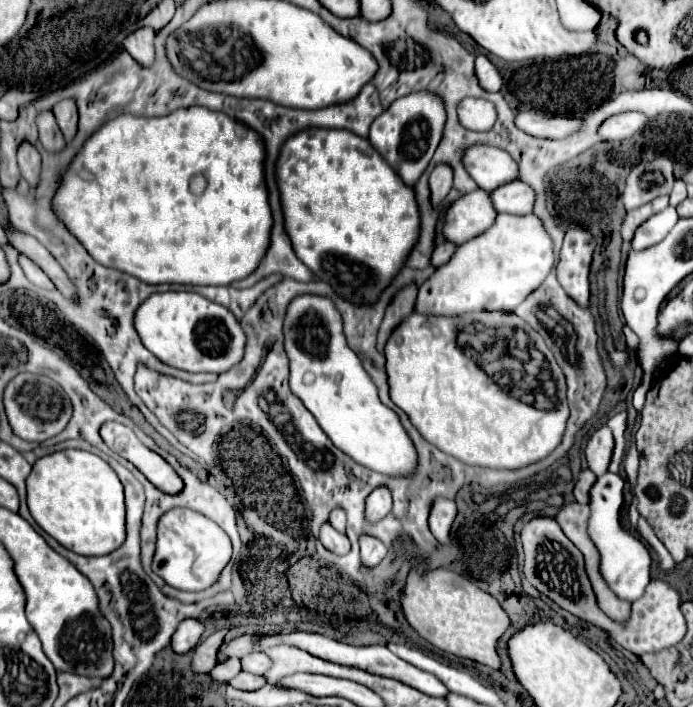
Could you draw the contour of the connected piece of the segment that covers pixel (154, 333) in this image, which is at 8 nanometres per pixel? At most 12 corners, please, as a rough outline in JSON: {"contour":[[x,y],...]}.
{"contour":[[197,293],[151,295],[141,341],[171,367],[227,373],[245,355],[235,315]]}

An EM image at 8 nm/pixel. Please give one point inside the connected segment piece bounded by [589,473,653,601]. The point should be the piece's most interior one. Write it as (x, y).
(625, 560)

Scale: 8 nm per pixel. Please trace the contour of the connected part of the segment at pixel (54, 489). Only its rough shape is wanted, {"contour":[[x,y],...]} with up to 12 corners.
{"contour":[[65,449],[37,459],[27,505],[69,551],[127,537],[117,473]]}

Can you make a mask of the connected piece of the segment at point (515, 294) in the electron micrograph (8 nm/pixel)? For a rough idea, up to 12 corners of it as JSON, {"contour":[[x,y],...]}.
{"contour":[[499,213],[415,311],[513,313],[555,265],[537,215]]}

